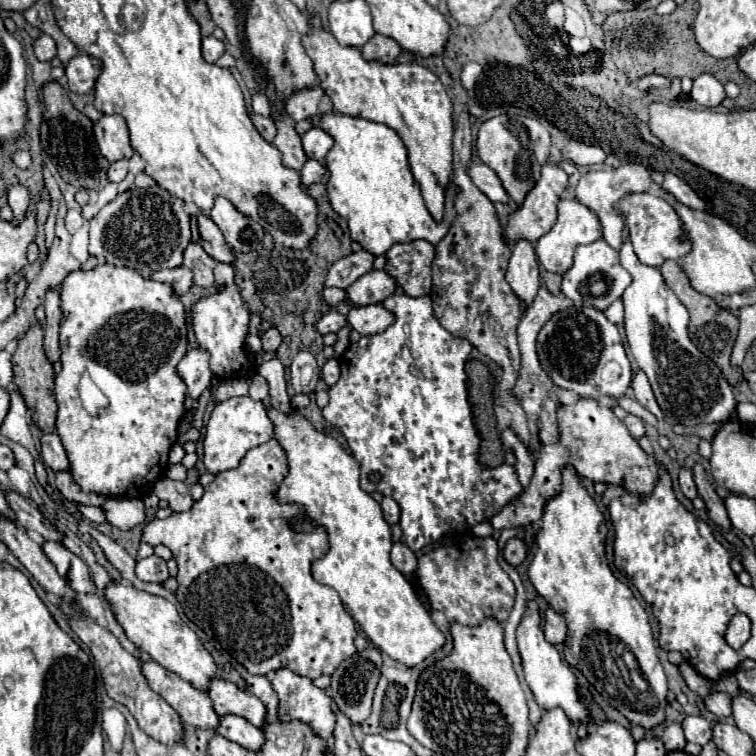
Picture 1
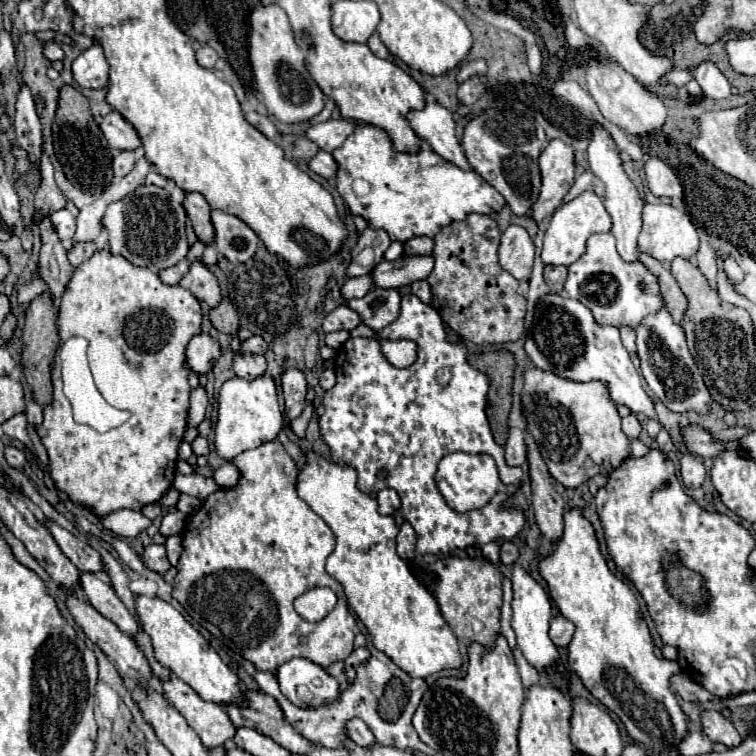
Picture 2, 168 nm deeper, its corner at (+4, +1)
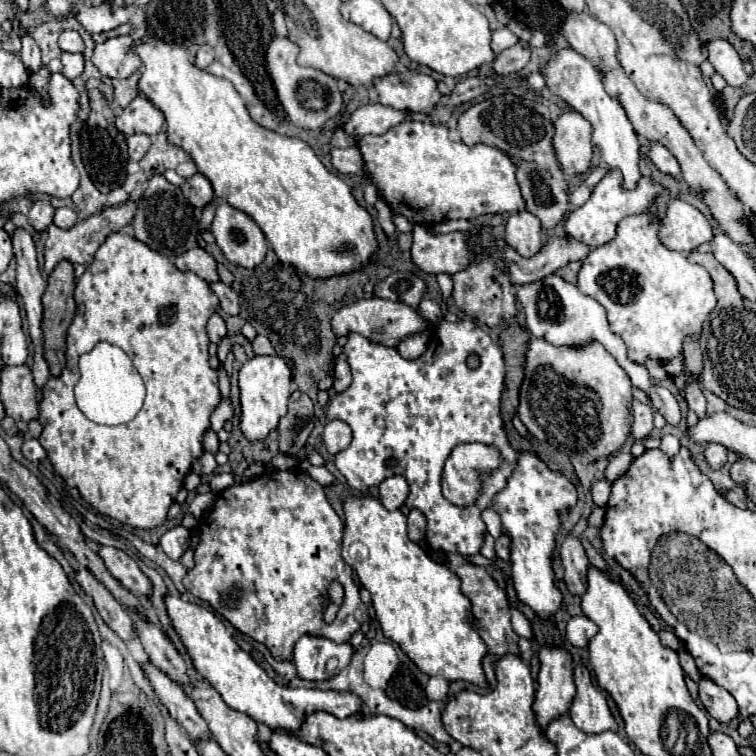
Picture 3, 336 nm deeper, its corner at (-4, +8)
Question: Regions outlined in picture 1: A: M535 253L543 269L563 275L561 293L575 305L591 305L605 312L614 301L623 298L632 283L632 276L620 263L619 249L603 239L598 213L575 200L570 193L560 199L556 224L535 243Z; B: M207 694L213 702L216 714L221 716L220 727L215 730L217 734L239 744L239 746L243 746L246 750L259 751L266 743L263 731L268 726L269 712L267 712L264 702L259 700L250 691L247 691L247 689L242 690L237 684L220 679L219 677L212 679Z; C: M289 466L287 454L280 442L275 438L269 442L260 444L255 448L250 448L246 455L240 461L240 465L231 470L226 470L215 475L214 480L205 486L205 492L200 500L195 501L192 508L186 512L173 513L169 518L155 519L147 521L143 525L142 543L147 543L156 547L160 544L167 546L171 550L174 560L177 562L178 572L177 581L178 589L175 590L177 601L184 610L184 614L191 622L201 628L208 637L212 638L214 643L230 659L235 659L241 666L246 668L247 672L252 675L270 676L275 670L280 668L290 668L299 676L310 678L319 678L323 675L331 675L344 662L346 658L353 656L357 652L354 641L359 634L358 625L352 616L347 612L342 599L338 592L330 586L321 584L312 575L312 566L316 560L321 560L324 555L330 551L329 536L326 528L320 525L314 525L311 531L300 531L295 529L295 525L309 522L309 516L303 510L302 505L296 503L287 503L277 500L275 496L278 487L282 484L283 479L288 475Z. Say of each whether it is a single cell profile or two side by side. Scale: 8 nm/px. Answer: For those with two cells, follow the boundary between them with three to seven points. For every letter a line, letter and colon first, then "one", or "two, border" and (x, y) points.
A: two, border (602, 239), (599, 238), (589, 243), (580, 244), (574, 251), (571, 265), (563, 275)
B: two, border (221, 717), (226, 714), (239, 715), (262, 731)
C: one

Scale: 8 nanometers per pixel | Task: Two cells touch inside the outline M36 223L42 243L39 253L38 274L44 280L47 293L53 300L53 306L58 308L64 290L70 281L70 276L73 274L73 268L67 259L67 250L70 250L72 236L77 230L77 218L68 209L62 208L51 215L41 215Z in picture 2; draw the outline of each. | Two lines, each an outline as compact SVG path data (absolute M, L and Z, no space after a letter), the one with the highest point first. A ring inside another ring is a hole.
M62 208L52 213L50 220L62 244L70 250L72 236L77 230L77 218L68 209Z
M43 214L36 221L42 248L39 253L38 274L44 280L47 293L53 300L53 306L58 308L64 290L73 274L73 268L67 259L67 249L59 239L48 214Z

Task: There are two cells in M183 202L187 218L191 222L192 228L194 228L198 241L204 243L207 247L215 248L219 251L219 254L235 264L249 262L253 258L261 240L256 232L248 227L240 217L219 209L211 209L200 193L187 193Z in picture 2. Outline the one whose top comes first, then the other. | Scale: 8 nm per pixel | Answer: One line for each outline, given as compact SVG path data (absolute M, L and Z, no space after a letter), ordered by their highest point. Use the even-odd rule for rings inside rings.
M187 193L183 201L187 218L191 222L194 233L198 241L207 247L212 247L214 243L214 225L211 223L211 209L206 199L200 193Z
M222 210L211 211L211 223L214 225L213 248L232 263L249 262L261 243L253 229L240 217Z

